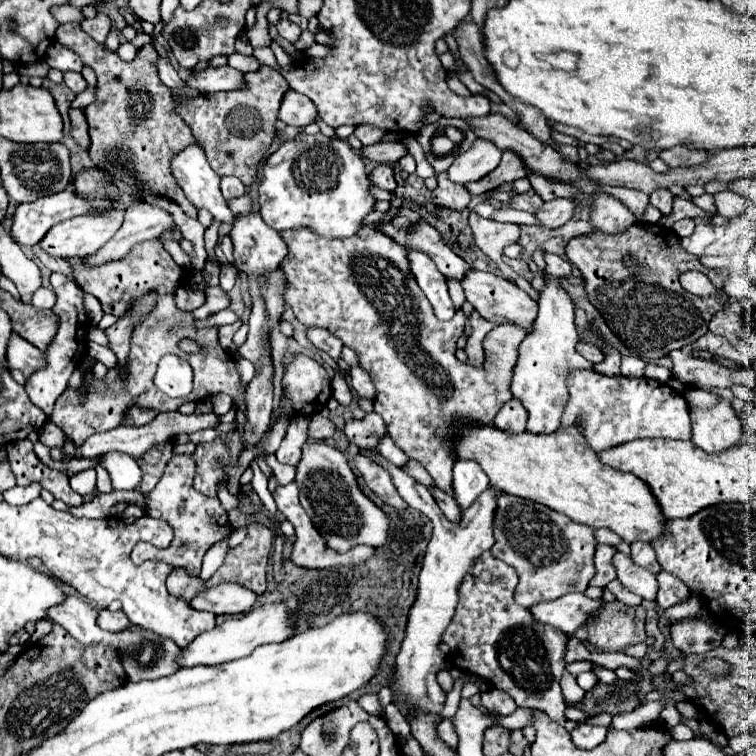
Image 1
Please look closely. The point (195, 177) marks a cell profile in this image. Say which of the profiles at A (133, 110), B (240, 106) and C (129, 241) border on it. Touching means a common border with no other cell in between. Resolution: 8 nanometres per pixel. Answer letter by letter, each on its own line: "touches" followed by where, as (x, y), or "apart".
A: touches (177, 181)
B: touches (208, 162)
C: apart

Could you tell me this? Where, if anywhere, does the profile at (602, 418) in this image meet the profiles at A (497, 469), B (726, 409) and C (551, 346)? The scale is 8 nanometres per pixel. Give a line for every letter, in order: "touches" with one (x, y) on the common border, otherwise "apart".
A: touches (582, 435)
B: touches (690, 423)
C: touches (567, 390)

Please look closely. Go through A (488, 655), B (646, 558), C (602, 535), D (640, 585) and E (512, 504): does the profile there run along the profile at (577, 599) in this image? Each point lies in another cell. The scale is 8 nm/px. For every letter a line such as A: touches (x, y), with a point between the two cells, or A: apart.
A: touches (546, 624)
B: apart
C: apart
D: apart
E: touches (557, 598)

